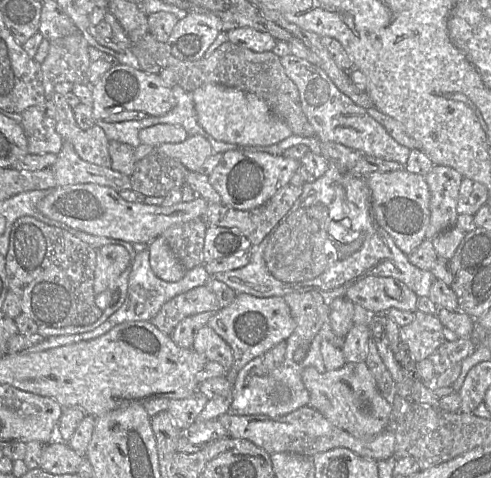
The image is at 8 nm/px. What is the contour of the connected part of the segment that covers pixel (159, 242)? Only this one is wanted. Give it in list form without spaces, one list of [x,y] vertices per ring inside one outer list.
[[[158,236],[149,243],[150,265],[155,275],[167,282],[181,280],[187,269],[163,236]]]

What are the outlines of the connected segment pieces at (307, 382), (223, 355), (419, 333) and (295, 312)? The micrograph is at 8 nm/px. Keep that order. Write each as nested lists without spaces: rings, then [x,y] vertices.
[[[365,362],[346,363],[340,369],[324,373],[309,366],[302,372],[302,381],[310,395],[308,406],[349,434],[357,438],[372,438],[391,427],[393,406],[378,390]]]
[[[209,325],[200,328],[194,337],[193,349],[207,361],[215,361],[229,371],[234,364],[233,350]]]
[[[417,310],[414,320],[400,327],[400,341],[404,343],[417,363],[427,359],[446,340],[443,325],[436,314],[426,314]]]
[[[317,291],[289,293],[284,297],[296,323],[295,332],[300,345],[293,354],[293,360],[300,363],[307,356],[309,347],[322,326],[329,322],[329,306]]]

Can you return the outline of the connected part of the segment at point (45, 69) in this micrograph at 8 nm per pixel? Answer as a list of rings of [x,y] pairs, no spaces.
[[[81,32],[49,41],[49,51],[41,63],[46,100],[52,100],[54,87],[61,82],[88,84],[91,60],[89,44]]]

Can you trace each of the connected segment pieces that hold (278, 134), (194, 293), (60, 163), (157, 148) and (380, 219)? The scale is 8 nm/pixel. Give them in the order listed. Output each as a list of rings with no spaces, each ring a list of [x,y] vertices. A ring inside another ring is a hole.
[[[209,83],[193,91],[193,101],[199,124],[218,141],[237,145],[270,146],[293,135],[285,121],[276,116],[267,103],[255,94]]]
[[[198,286],[166,302],[150,321],[171,335],[176,325],[188,316],[220,309],[216,294],[207,286]]]
[[[63,141],[57,160],[50,168],[57,186],[94,183],[111,187],[117,192],[131,189],[129,176],[81,159],[73,145],[66,141]]]
[[[200,135],[188,136],[180,143],[140,144],[133,148],[136,162],[151,153],[160,153],[178,159],[192,172],[199,172],[204,162],[213,154],[210,142]]]
[[[403,168],[386,173],[370,173],[364,179],[371,190],[372,211],[376,221],[403,253],[410,254],[426,239],[430,222],[430,191],[425,177]]]

